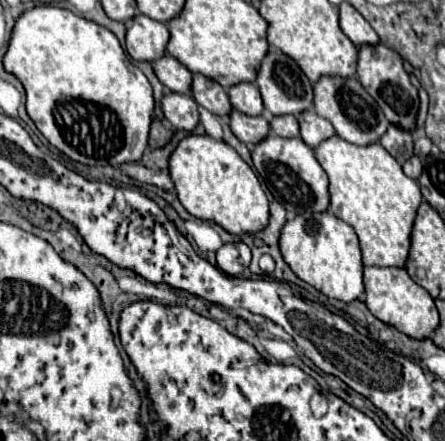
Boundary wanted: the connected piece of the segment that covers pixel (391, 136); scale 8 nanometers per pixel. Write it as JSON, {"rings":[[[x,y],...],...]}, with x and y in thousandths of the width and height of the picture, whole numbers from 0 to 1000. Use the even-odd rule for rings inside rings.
{"rings":[[[879,283],[870,302],[856,311],[856,329],[897,365],[910,370],[919,356],[928,356],[928,311],[924,302]]]}

